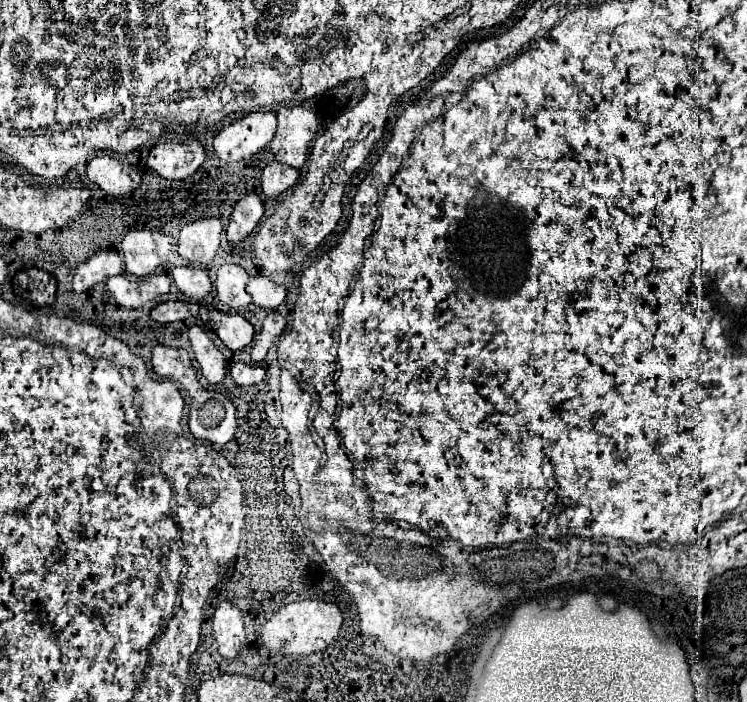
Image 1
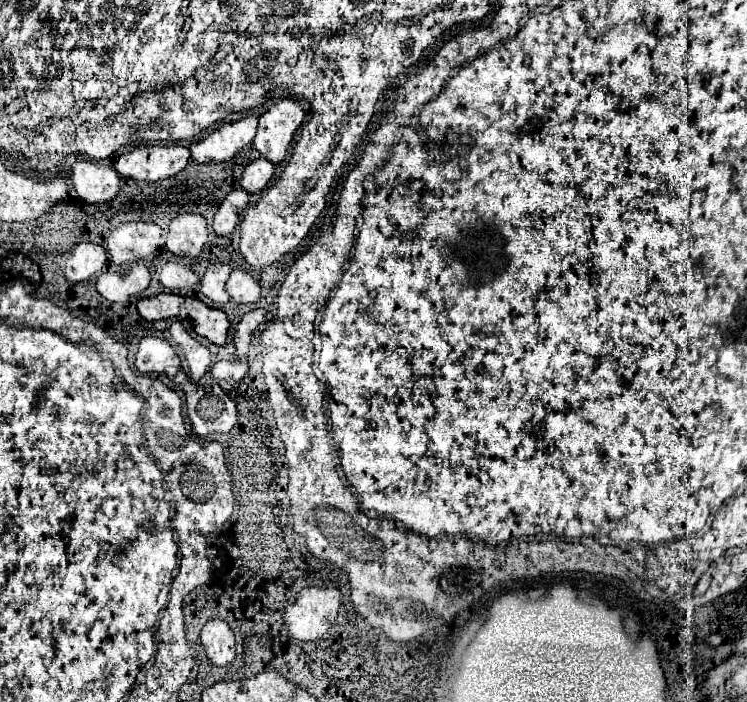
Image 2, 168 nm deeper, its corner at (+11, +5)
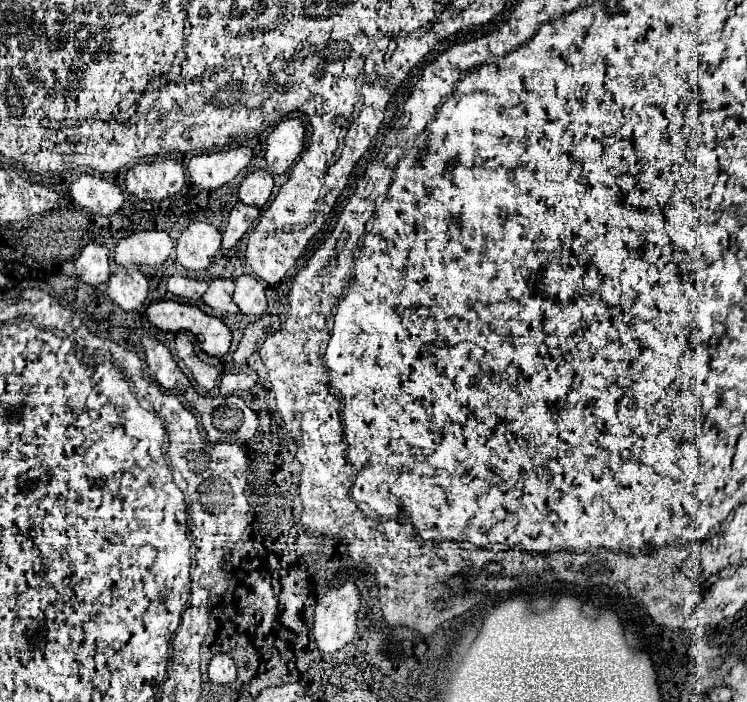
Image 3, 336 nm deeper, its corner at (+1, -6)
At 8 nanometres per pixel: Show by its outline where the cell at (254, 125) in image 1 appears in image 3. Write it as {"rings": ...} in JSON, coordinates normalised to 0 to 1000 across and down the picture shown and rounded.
{"rings":[[[329,207],[281,221],[262,221],[252,229],[249,244],[262,266],[281,272],[297,266],[300,261],[308,261],[335,232],[337,221],[340,212]]]}

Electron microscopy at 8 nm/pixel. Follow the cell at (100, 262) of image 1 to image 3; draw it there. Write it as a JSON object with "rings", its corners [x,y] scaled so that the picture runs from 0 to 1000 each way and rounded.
{"rings":[[[118,346],[102,375],[99,386],[91,386],[91,397],[102,395],[118,406],[142,403],[147,392],[147,355],[139,346]]]}

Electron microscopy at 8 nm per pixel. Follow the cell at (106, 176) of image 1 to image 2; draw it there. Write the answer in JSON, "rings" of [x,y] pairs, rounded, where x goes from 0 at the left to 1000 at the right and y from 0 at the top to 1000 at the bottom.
{"rings":[[[102,228],[96,236],[96,265],[107,285],[118,291],[137,291],[158,276],[161,248],[142,234]]]}

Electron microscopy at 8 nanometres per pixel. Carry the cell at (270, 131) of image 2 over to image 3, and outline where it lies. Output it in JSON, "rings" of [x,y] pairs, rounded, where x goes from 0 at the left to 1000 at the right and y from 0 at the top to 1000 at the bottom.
{"rings":[[[402,170],[375,172],[359,192],[356,229],[364,246],[383,246],[407,212],[407,178]]]}

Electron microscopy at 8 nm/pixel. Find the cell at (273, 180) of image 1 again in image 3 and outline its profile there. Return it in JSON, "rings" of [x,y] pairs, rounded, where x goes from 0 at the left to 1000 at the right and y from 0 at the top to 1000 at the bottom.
{"rings":[[[340,244],[324,258],[319,269],[319,281],[329,292],[353,295],[364,278],[364,269],[367,269],[364,249],[356,244]]]}

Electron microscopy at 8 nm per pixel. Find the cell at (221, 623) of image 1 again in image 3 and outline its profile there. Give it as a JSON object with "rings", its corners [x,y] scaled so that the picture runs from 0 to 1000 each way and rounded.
{"rings":[[[308,930],[286,933],[278,947],[278,964],[286,973],[311,973],[316,967],[316,944]]]}

